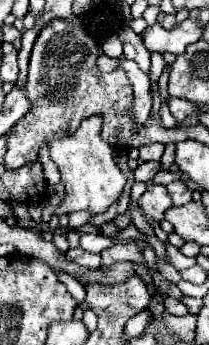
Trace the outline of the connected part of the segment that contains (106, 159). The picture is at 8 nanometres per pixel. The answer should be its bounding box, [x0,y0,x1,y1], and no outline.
[48,116,126,214]

